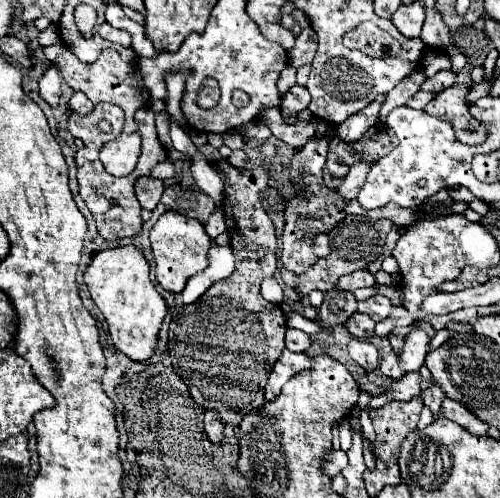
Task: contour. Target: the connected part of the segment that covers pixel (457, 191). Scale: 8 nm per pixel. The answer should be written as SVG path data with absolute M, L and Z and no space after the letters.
M466 187L449 189L449 194L455 201L463 201L469 204L473 199L477 199Z

